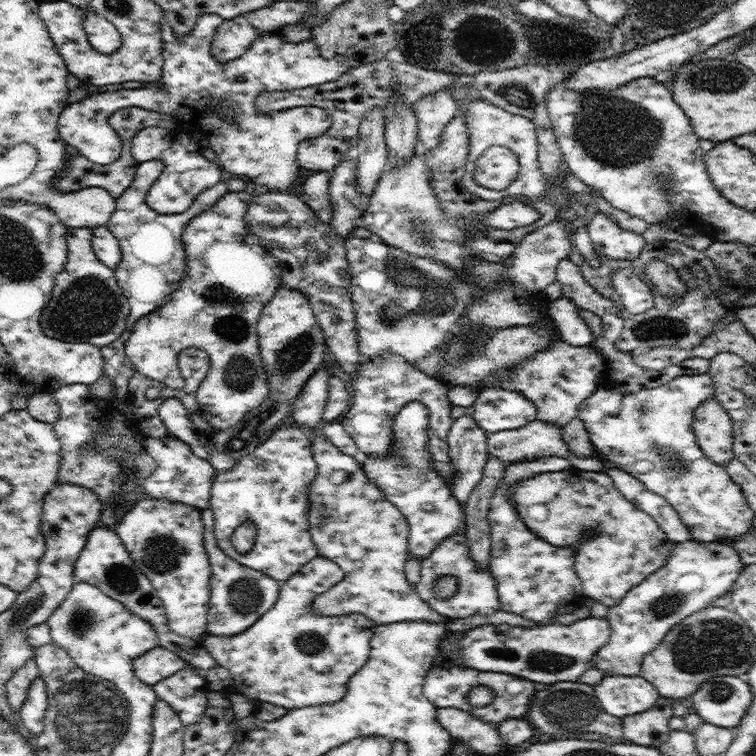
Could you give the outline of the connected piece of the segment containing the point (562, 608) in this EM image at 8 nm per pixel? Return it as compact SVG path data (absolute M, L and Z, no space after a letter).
M559 456L538 457L528 462L506 463L504 479L490 502L488 522L491 526L491 559L489 570L496 582L500 608L504 612L518 614L532 622L547 623L562 612L573 612L586 600L583 584L575 572L574 547L557 547L538 538L516 513L509 498L512 484L527 480L542 472L564 471L571 466L570 460Z

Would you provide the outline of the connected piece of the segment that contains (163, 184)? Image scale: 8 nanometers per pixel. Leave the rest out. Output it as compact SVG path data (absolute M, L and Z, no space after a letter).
M144 127L132 137L132 156L136 162L160 159L164 168L156 172L154 182L150 184L146 202L158 214L180 214L190 208L198 194L206 188L216 186L225 179L226 173L218 163L211 162L202 155L203 146L194 140L190 133L180 127Z

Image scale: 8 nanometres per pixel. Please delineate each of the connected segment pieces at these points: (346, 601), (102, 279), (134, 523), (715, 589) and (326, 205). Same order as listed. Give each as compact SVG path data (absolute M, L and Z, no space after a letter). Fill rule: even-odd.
M323 434L312 435L311 452L314 455L318 475L308 490L310 536L318 549L318 554L333 560L337 566L340 566L343 573L331 589L323 592L312 602L312 611L316 615L324 616L357 613L370 618L372 622L376 622L376 625L407 620L428 620L446 624L449 619L434 612L418 596L415 586L406 581L405 565L409 558L409 528L400 510L393 503L385 500L382 490L376 484L367 480L365 473L361 470L361 464L353 456L340 452ZM336 471L344 471L348 475L344 482L340 484L330 482L330 475Z
M67 228L68 260L62 272L56 275L52 297L41 313L40 324L46 336L57 341L86 341L102 347L114 342L124 332L130 311L128 299L117 283L115 270L96 256L93 237L92 228Z
M148 497L136 502L136 506L118 521L118 527L115 529L132 560L152 583L158 598L162 600L162 608L166 612L170 630L184 638L198 638L207 634L211 569L204 544L204 522L201 512L184 504Z
M692 538L675 543L667 564L660 571L632 587L616 606L608 609L612 633L606 644L596 651L589 667L598 668L597 673L601 675L638 676L641 659L660 644L670 628L732 590L744 568L740 554L728 544L702 543Z
M316 171L301 182L304 186L302 200L320 217L322 223L334 220L330 202L329 175L326 171Z

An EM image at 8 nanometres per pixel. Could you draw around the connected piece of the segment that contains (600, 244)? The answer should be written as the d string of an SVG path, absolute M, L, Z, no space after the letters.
M597 212L586 226L595 252L612 260L633 261L646 244L640 234L622 231L612 218L602 212Z

